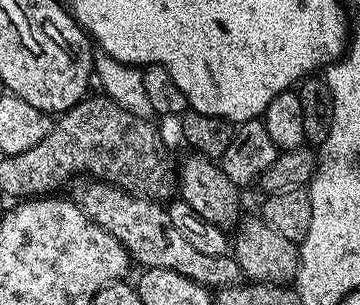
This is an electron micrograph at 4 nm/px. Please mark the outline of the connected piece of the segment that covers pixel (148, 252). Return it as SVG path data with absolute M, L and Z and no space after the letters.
M87 177L76 178L70 184L70 189L70 200L74 201L87 217L117 238L127 249L128 256L142 268L177 271L178 274L210 289L226 288L242 278L234 256L204 255L195 250L186 238L182 238L181 231L174 226L166 208L161 207L160 202Z

